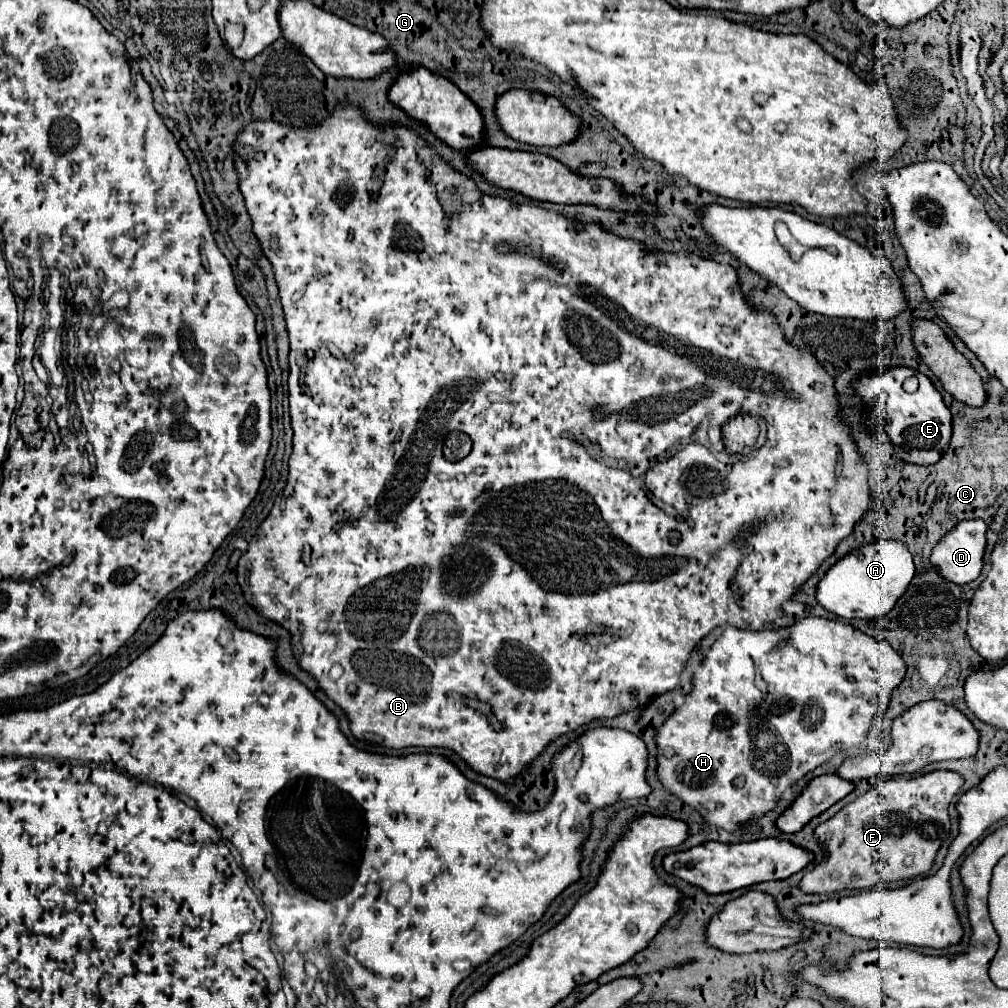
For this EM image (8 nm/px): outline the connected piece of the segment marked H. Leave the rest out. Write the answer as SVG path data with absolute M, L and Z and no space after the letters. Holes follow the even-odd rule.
M802 618L802 620L794 622L792 626L776 628L776 630L740 630L740 628L724 630L722 636L710 648L708 656L702 660L698 672L700 672L700 676L694 676L690 694L680 704L676 704L674 712L656 728L656 736L654 736L656 750L658 750L658 754L656 754L656 762L658 762L656 774L658 774L658 780L662 782L662 786L670 794L680 798L690 808L698 810L706 818L706 822L710 822L710 824L714 824L718 828L724 828L728 832L734 832L736 828L740 828L738 824L756 820L762 814L766 814L768 810L772 810L776 806L778 798L782 796L778 792L784 792L788 786L792 786L796 780L800 780L806 772L810 772L816 766L830 760L836 752L842 750L846 754L856 754L856 750L868 748L866 732L868 732L874 716L878 712L886 710L892 690L904 678L906 664L892 650L892 646L888 642L866 636L860 630L854 630L850 624L846 624L842 620ZM738 776L744 776L744 786L742 788L734 788L734 778L738 778Z

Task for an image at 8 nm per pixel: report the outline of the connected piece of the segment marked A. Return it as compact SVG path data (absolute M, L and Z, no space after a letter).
M878 540L862 544L844 558L840 558L820 578L816 586L816 600L828 612L852 620L852 618L878 618L892 610L896 600L904 594L914 576L914 562L908 546L898 540Z

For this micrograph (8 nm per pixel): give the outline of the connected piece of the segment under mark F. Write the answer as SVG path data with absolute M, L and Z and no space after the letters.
M936 770L932 774L924 774L920 778L890 778L876 786L872 786L866 794L858 796L854 802L846 804L838 814L830 820L822 822L814 836L822 846L826 860L822 868L812 868L804 874L798 888L806 894L830 894L840 890L864 890L874 888L880 882L896 882L920 876L930 870L934 856L942 842L948 838L950 820L948 820L948 806L954 794L964 784L964 778L956 772Z

